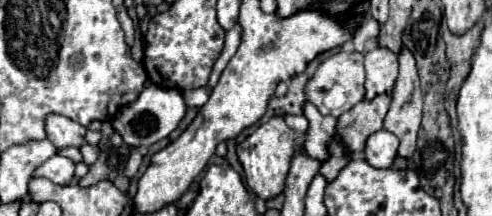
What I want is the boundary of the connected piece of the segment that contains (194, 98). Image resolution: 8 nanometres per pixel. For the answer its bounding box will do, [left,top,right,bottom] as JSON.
[183,88,209,108]

